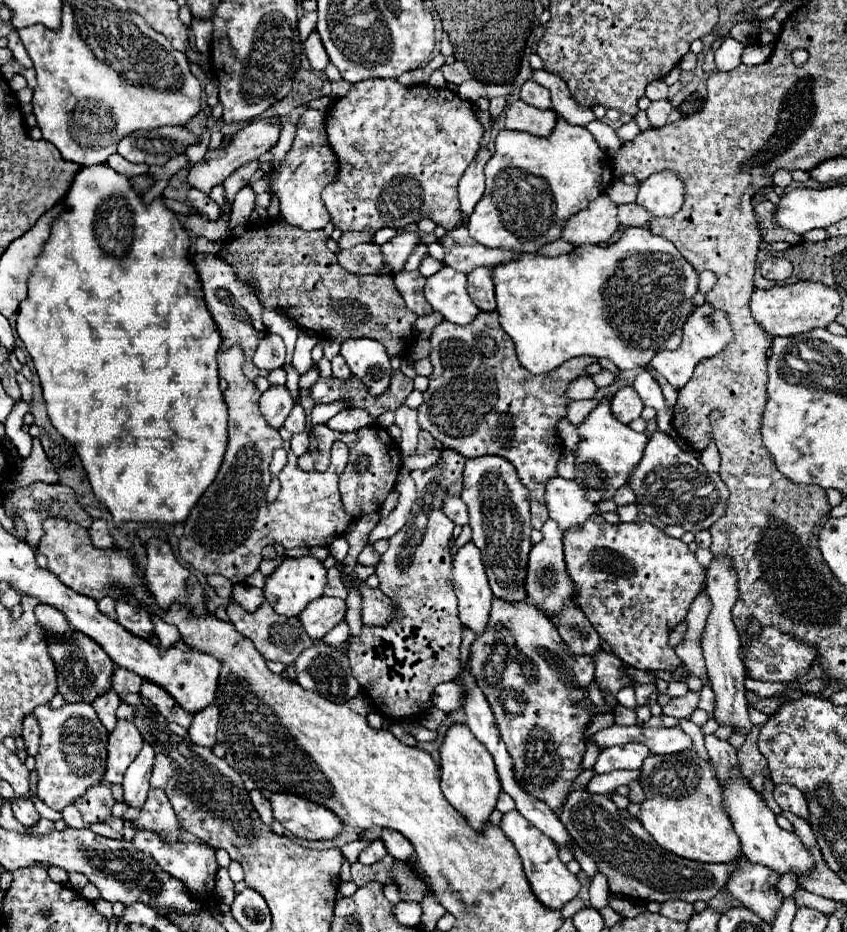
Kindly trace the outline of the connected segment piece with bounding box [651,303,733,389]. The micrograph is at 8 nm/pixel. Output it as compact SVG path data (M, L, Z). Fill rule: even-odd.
M703 303L703 305L695 307L693 313L689 315L689 319L685 323L681 347L677 351L659 351L651 359L651 367L655 371L659 371L675 389L679 389L681 385L685 385L689 381L697 363L719 355L721 351L725 351L725 347L729 347L731 341L733 341L733 329L731 329L731 321L725 315L725 311L713 309L709 303Z

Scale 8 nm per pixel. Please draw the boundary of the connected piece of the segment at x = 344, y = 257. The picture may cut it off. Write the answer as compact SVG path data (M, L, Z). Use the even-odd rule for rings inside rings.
M361 243L353 249L343 249L339 255L339 263L357 275L375 275L385 267L385 259L381 257L381 245L377 243Z

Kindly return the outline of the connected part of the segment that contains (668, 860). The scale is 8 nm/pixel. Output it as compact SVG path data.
M587 787L571 791L561 811L565 829L583 849L583 853L597 863L599 873L607 877L609 889L615 895L659 903L671 899L685 899L689 903L699 899L709 901L721 891L727 877L735 869L733 863L709 865L665 851L643 829L639 819L629 815L625 809L619 809L607 795L589 793Z

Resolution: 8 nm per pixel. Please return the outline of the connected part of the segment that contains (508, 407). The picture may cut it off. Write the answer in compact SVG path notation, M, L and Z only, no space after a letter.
M479 311L467 325L441 321L429 341L433 373L423 393L425 401L419 407L419 427L429 433L443 433L443 429L453 433L459 429L459 435L437 435L435 439L457 449L463 457L499 455L513 463L519 479L531 491L531 525L541 529L549 517L543 499L545 479L557 475L555 465L563 451L557 421L567 415L565 387L573 377L583 375L583 369L595 357L575 357L551 373L533 375L517 363L513 341L499 325L497 311Z

